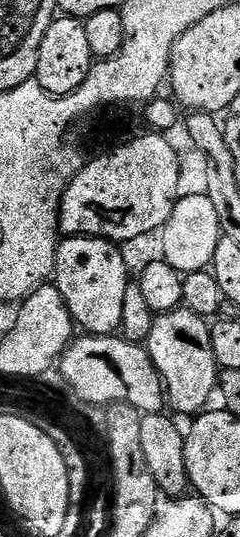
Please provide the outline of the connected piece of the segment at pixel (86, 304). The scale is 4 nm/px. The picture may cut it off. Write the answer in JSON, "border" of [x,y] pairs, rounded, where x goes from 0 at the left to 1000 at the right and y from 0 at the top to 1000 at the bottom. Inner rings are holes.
{"border":[[[275,441],[242,460],[217,523],[238,531],[250,549],[267,549],[267,564],[308,588],[313,607],[329,615],[400,628],[450,628],[504,615],[517,549],[525,536],[550,529],[550,508],[525,499],[508,464],[479,451],[442,449],[425,441]]]}

